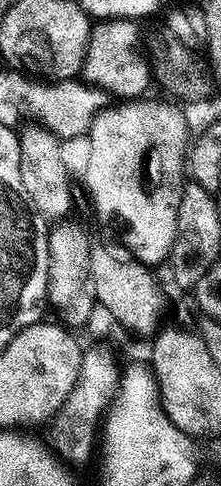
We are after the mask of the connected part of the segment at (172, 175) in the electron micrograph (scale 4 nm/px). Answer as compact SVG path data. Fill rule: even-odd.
M128 98L123 102L113 103L104 108L92 118L91 127L86 133L88 140L88 161L84 164L84 184L88 187L88 192L92 195L92 200L96 203L96 216L104 224L113 224L120 231L119 243L128 248L131 255L136 260L147 266L155 266L169 259L172 254L172 243L176 237L176 227L178 226L178 202L182 198L182 190L186 183L186 153L190 147L190 132L188 136L188 120L184 117L184 112L179 103L164 100L148 100L149 98Z

